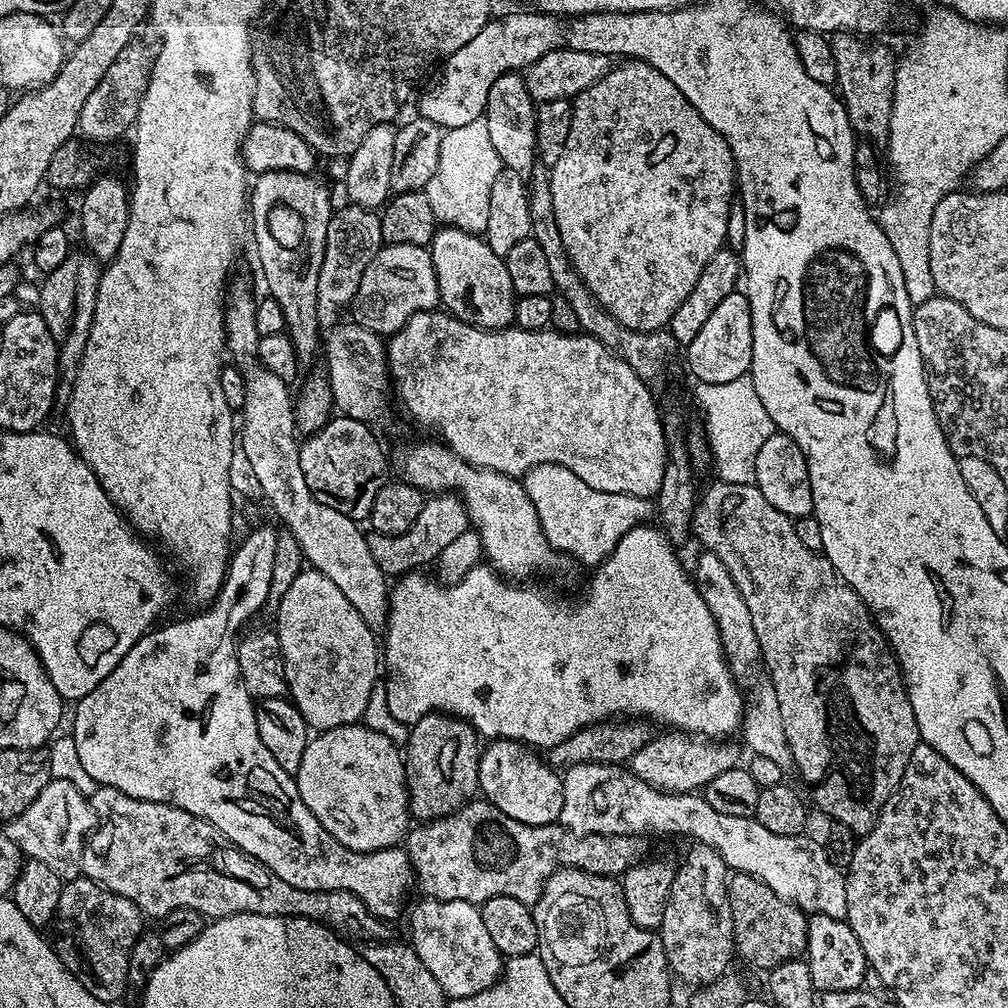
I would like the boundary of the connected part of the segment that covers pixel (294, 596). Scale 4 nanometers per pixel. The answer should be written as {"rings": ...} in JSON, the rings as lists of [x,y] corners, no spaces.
{"rings":[[[303,570],[297,574],[285,596],[275,606],[274,613],[274,631],[286,661],[290,699],[308,723],[309,729],[337,728],[363,721],[366,702],[378,684],[378,640],[377,637],[376,640],[372,637],[375,636],[373,629],[362,622],[358,610],[350,606],[346,594],[342,594],[342,590],[338,590],[338,586],[334,586],[334,582],[330,582],[330,578],[326,578],[321,572]]]}

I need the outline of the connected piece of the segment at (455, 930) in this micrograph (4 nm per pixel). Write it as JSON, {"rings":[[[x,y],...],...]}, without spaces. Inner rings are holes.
{"rings":[[[421,899],[421,904],[412,908],[412,949],[422,958],[422,966],[434,974],[445,997],[476,996],[485,992],[501,979],[506,967],[505,957],[490,939],[490,933],[482,923],[482,914],[477,905],[461,900]]]}

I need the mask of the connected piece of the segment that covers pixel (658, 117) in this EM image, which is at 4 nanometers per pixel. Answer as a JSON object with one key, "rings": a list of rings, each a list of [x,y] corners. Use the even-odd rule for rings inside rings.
{"rings":[[[628,58],[612,66],[602,79],[594,82],[588,89],[584,89],[578,93],[571,101],[571,106],[572,121],[570,122],[570,138],[566,138],[566,150],[562,150],[562,158],[558,158],[558,162],[550,170],[552,177],[550,194],[554,194],[554,218],[558,218],[558,230],[562,233],[562,246],[568,255],[569,265],[573,272],[580,275],[585,288],[613,316],[616,323],[626,326],[635,332],[654,332],[667,329],[674,310],[678,310],[678,306],[682,306],[682,302],[686,302],[686,294],[690,294],[690,290],[694,290],[694,282],[698,282],[698,278],[701,276],[706,262],[710,262],[710,258],[714,258],[714,254],[718,254],[718,250],[725,247],[727,241],[727,220],[734,201],[734,189],[737,187],[736,163],[732,157],[730,146],[722,138],[722,134],[718,134],[718,130],[714,130],[714,126],[710,126],[710,122],[706,122],[706,118],[702,118],[702,114],[698,114],[698,110],[694,110],[694,106],[690,106],[690,102],[686,102],[682,90],[678,90],[678,86],[674,86],[674,82],[670,82],[670,78],[666,78],[666,74],[658,74],[658,70],[654,70],[654,66],[650,66],[644,60]]]}

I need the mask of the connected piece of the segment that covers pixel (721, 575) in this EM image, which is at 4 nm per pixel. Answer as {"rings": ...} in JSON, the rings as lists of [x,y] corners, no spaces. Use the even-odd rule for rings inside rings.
{"rings":[[[707,550],[701,553],[696,560],[694,580],[697,585],[702,586],[704,601],[718,626],[718,634],[728,667],[731,668],[733,677],[737,681],[743,684],[744,680],[746,703],[742,717],[742,733],[744,732],[744,740],[748,743],[749,753],[770,758],[783,770],[791,769],[793,767],[792,755],[790,746],[786,742],[782,710],[778,706],[772,680],[761,671],[760,643],[754,634],[754,622],[750,618],[750,610],[746,610],[746,602],[742,594],[738,592],[738,586],[734,586],[734,578],[730,578],[730,570],[722,566],[722,558],[718,558],[713,552]],[[746,687],[748,687],[748,692]]]}

